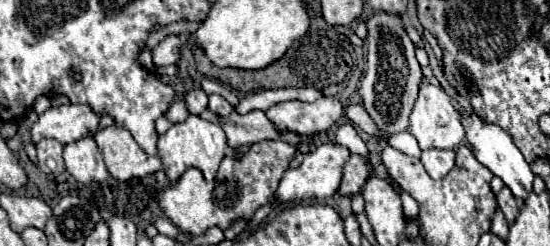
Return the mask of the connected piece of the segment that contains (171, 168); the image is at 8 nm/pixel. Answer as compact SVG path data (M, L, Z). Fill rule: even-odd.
M189 115L187 121L175 123L165 135L161 135L157 147L159 147L159 157L163 161L165 175L171 183L175 183L189 167L201 169L205 179L211 183L216 177L221 159L227 153L227 139L219 125L209 123L197 115Z

